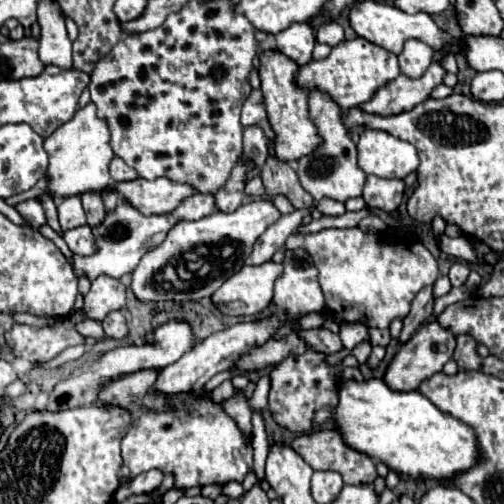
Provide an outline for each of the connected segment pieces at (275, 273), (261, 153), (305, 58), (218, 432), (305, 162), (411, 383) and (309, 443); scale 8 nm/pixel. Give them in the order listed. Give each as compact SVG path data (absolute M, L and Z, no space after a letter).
M265 262L261 266L243 266L211 298L217 308L227 308L229 316L261 314L273 300L273 284L281 272L283 266L275 262Z
M245 126L243 128L243 158L255 162L255 168L247 170L247 180L249 182L253 176L261 174L261 168L269 156L269 146L267 146L267 136L259 126Z
M307 22L291 24L289 28L275 34L275 50L283 52L283 56L295 60L299 66L311 60L311 52L315 46L315 30Z
M153 370L135 372L107 384L99 394L99 400L103 404L119 404L133 414L133 424L121 442L123 464L129 466L131 476L139 476L139 472L159 468L163 474L169 472L175 474L175 488L227 484L231 480L243 482L245 474L253 468L253 448L237 428L235 420L223 412L223 404L215 404L209 396L203 394L177 394L177 396L151 394L149 388L153 386L155 378L157 372Z
M313 90L309 94L309 112L311 112L311 120L315 120L315 126L319 128L319 136L323 136L323 148L299 160L297 176L301 186L315 200L333 198L337 202L347 202L349 198L361 196L363 184L367 182L367 174L357 166L357 148L349 136L349 130L343 124L343 114L339 106L327 94Z
M437 320L429 322L429 324L423 324L415 332L415 336L397 350L395 358L391 360L391 364L387 368L387 374L383 376L385 382L389 384L389 388L399 390L399 392L417 390L423 380L427 380L435 372L441 372L441 368L445 366L445 362L453 356L455 344L457 344L455 342L455 334L451 330L447 330L447 328L443 328Z
M319 430L319 432L311 432L311 434L303 434L299 438L295 438L291 442L291 448L297 450L301 454L301 458L313 468L313 470L333 470L333 472L339 472L343 476L343 482L345 484L353 484L353 486L359 486L359 484L373 484L373 480L377 478L377 472L375 472L375 462L349 448L341 434L337 430Z

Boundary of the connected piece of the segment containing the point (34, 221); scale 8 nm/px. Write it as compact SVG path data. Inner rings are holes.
M25 200L25 202L17 204L15 208L19 210L19 214L23 216L23 220L25 220L33 230L39 230L39 228L47 222L45 210L43 210L43 206L39 204L39 200Z

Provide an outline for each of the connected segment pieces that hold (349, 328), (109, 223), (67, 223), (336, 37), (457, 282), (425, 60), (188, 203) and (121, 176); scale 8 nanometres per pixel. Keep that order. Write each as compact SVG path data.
M341 324L339 336L343 340L343 346L351 352L357 344L369 342L369 328L365 324Z
M121 200L115 212L109 212L107 220L99 228L93 228L99 252L87 258L75 256L75 274L77 276L85 274L89 280L95 280L99 274L109 274L113 278L131 274L137 268L139 260L147 252L151 252L151 248L157 248L167 238L167 232L173 228L173 224L175 222L169 220L167 216L143 216L137 208Z
M79 196L63 198L57 208L59 208L59 222L61 222L63 230L71 230L71 228L87 224L85 210L81 206L81 198Z
M325 22L325 24L321 24L319 30L317 30L317 42L335 46L335 44L339 44L339 42L343 42L343 40L345 40L343 28L341 28L337 22Z
M455 262L451 266L451 270L449 270L449 280L451 280L453 286L463 286L467 276L469 276L469 268L465 264L461 264L461 262Z
M407 40L403 52L399 54L401 72L409 78L419 78L425 74L433 60L433 50L419 40Z
M197 192L195 196L189 196L187 200L183 200L183 204L179 204L179 208L175 208L175 212L171 212L169 216L175 222L179 222L179 220L201 220L213 212L217 212L213 204L213 196Z
M115 156L113 162L111 162L111 178L115 182L127 182L127 180L135 180L137 178L137 172L135 172L135 168L127 166L121 158Z

